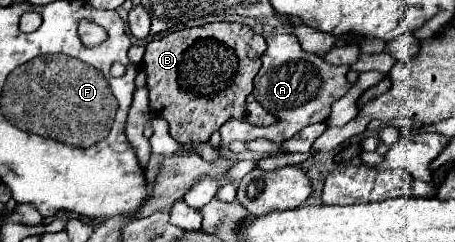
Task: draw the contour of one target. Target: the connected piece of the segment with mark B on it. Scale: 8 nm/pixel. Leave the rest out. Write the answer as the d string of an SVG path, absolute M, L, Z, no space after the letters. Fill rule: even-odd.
M208 23L182 29L154 39L146 47L142 67L148 75L150 109L170 125L170 135L178 143L208 141L230 119L246 119L252 125L272 125L276 117L268 115L258 103L246 101L252 93L252 81L260 69L260 57L266 51L262 35L240 23ZM222 43L232 43L232 49Z

